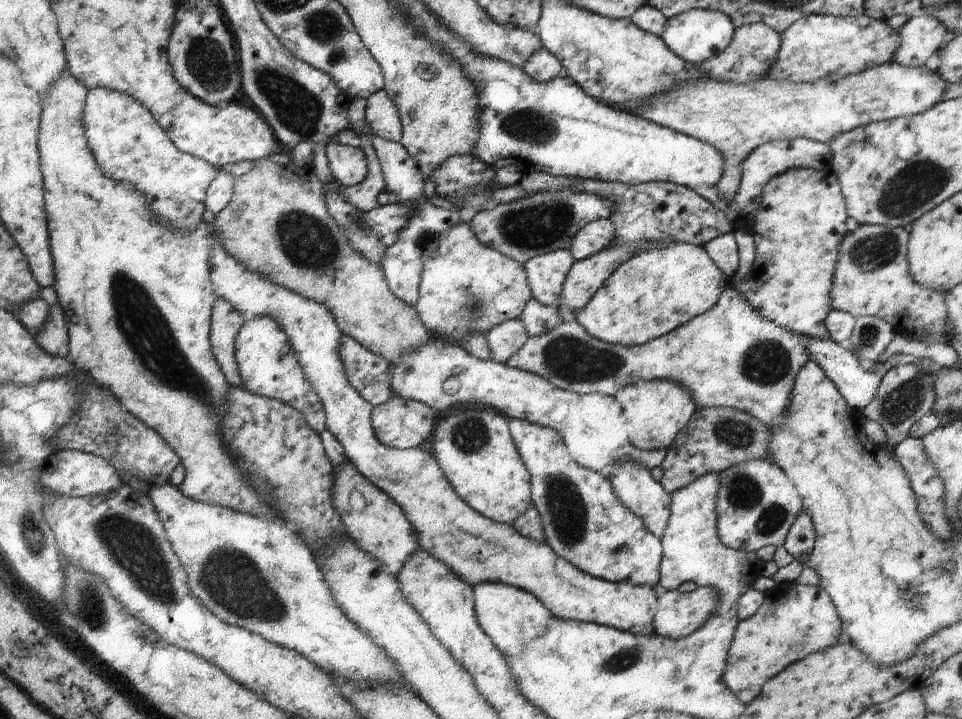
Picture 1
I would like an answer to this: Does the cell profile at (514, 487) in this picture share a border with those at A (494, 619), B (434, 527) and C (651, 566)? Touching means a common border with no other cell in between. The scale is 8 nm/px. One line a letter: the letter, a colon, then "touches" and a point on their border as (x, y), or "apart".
A: apart
B: touches (462, 500)
C: touches (520, 458)

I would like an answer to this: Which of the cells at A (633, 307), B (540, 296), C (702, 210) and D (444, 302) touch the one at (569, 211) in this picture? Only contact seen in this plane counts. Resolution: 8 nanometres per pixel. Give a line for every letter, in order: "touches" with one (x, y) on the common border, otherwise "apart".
A: apart
B: touches (544, 253)
C: touches (595, 194)
D: touches (488, 246)

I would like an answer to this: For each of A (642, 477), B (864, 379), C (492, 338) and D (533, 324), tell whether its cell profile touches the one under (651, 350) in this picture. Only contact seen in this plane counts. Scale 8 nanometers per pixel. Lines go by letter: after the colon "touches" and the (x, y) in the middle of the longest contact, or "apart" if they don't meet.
A: apart
B: touches (804, 348)
C: touches (516, 351)
D: touches (547, 330)

